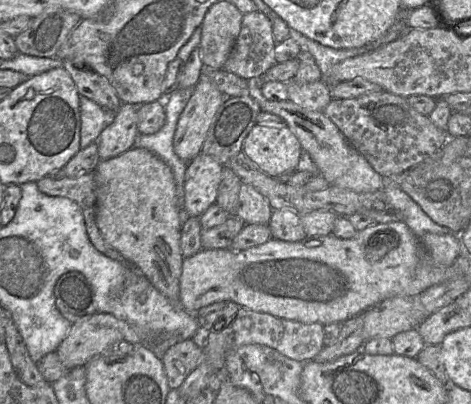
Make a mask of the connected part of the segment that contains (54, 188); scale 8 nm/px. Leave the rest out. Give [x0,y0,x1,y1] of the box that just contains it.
[36,172,125,262]

